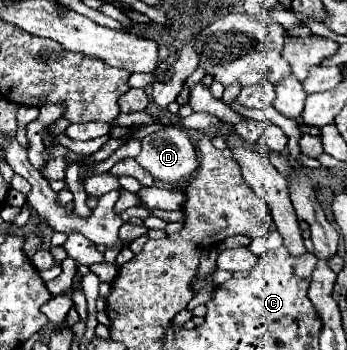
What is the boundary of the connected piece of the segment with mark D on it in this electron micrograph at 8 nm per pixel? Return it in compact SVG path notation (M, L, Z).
M169 126L169 128L157 130L157 132L141 138L141 146L143 148L141 148L141 152L139 152L139 156L135 160L159 182L167 182L171 186L183 184L193 176L193 172L199 166L195 148L193 148L193 144L189 140L189 134L181 126Z

